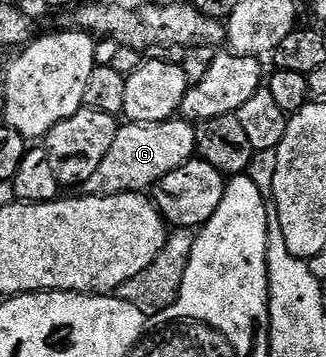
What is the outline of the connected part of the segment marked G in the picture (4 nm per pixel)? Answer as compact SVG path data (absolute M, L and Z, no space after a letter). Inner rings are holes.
M187 119L162 123L124 123L117 128L114 143L102 159L102 167L88 180L87 192L92 195L109 193L138 193L148 191L170 171L182 168L197 156L196 128Z

